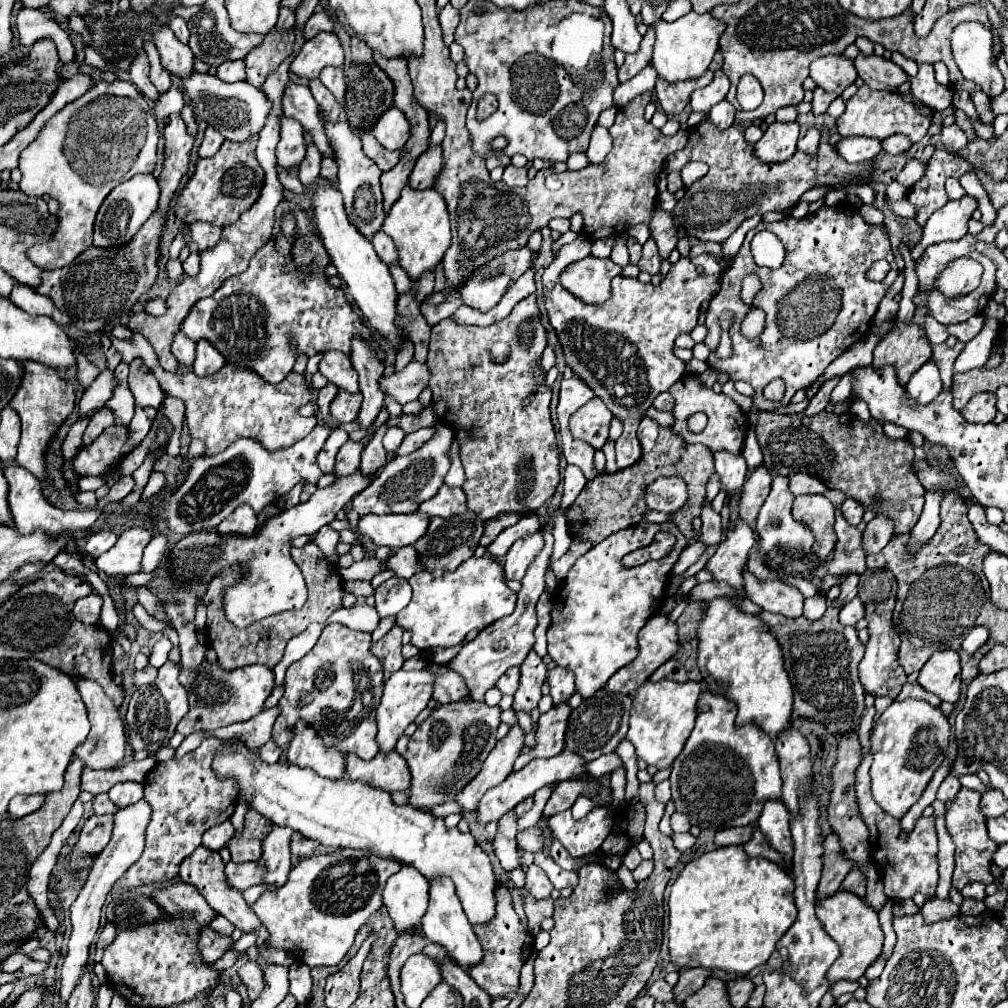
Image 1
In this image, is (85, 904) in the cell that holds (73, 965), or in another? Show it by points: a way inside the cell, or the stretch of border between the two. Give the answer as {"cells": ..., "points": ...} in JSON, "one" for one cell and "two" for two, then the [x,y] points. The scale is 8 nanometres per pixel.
{"cells":"one","points":[[79,934]]}

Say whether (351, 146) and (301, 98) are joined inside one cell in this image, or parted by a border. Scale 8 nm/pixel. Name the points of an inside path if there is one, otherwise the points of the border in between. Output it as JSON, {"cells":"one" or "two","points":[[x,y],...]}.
{"cells":"two","points":[[320,108],[319,115],[324,125],[329,145],[331,146],[331,153],[334,153],[333,158]]}

